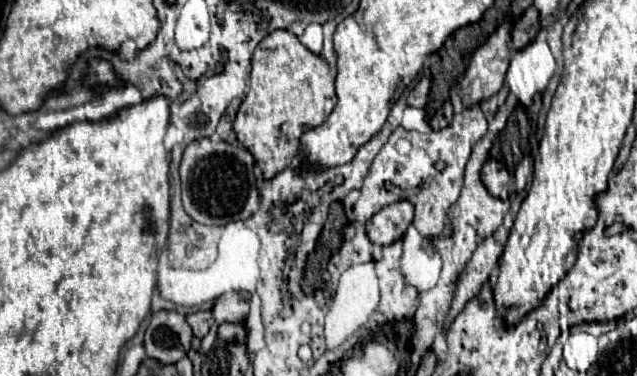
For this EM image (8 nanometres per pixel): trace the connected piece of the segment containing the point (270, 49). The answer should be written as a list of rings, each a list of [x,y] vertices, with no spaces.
[[[274,30],[258,44],[252,56],[250,88],[234,118],[234,132],[262,168],[264,178],[272,178],[298,156],[300,136],[320,126],[334,106],[334,76],[326,60],[310,52],[292,32]]]

